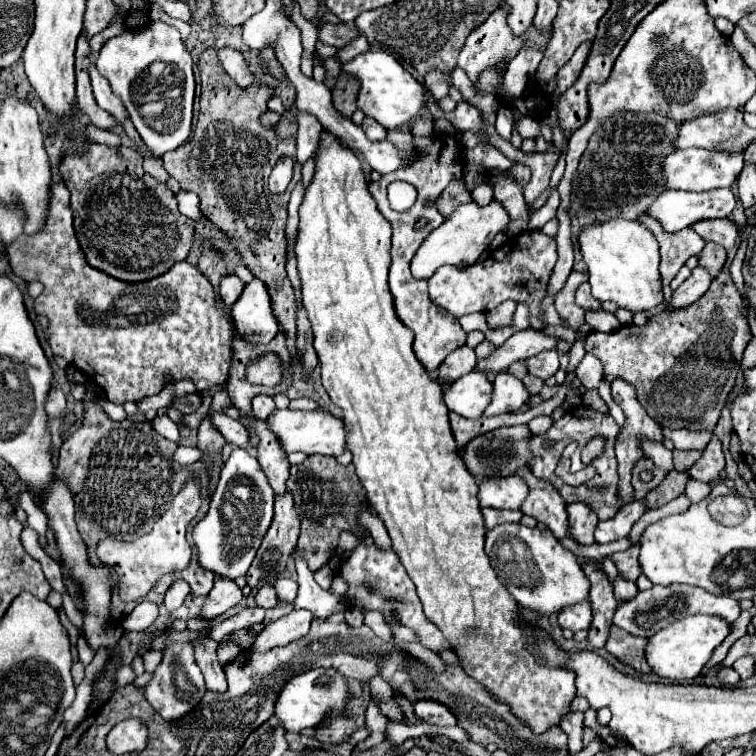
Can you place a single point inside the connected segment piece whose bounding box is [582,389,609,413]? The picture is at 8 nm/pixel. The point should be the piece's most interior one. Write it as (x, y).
(591, 399)

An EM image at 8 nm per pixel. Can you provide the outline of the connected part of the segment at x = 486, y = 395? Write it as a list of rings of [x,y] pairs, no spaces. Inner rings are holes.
[[[481,372],[465,374],[443,390],[443,404],[463,418],[479,418],[491,400],[491,382]]]

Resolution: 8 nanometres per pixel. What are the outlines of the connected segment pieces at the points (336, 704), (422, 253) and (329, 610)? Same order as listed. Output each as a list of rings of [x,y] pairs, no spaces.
[[[313,668],[307,672],[301,672],[285,682],[285,686],[279,692],[279,698],[275,702],[273,716],[281,722],[281,726],[287,732],[299,732],[303,728],[313,728],[319,722],[327,718],[327,712],[331,710],[345,710],[349,700],[349,688],[347,680],[337,670],[323,670]]]
[[[493,200],[489,206],[477,206],[475,202],[461,204],[455,208],[455,212],[443,220],[439,228],[435,228],[419,246],[417,254],[411,260],[411,274],[417,280],[429,280],[439,266],[455,266],[459,270],[471,266],[477,262],[477,258],[487,250],[491,240],[495,238],[497,232],[503,232],[509,222],[509,216],[505,208]]]
[[[303,558],[295,560],[295,568],[297,568],[297,582],[299,582],[299,592],[297,592],[297,600],[295,600],[295,610],[307,608],[313,618],[317,620],[325,620],[337,612],[345,612],[347,606],[347,598],[345,596],[337,596],[333,592],[323,590],[315,580],[311,570],[307,570],[307,564],[303,562]]]

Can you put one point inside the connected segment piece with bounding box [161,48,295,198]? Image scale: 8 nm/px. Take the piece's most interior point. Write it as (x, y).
(229, 147)

